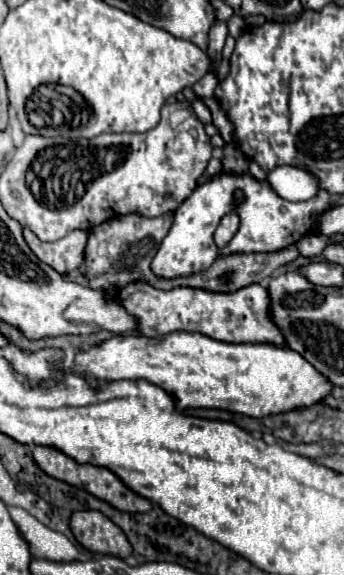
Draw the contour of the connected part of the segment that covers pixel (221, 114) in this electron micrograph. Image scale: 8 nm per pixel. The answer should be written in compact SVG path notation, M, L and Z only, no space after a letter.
M202 98L202 101L208 106L211 116L212 123L221 134L225 143L231 143L234 141L234 128L226 113L221 108L220 103L215 98Z

